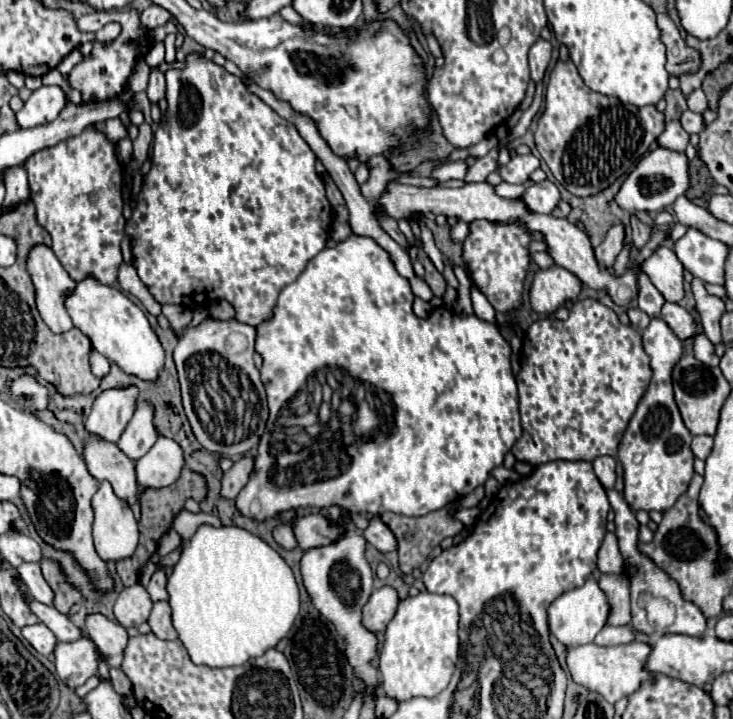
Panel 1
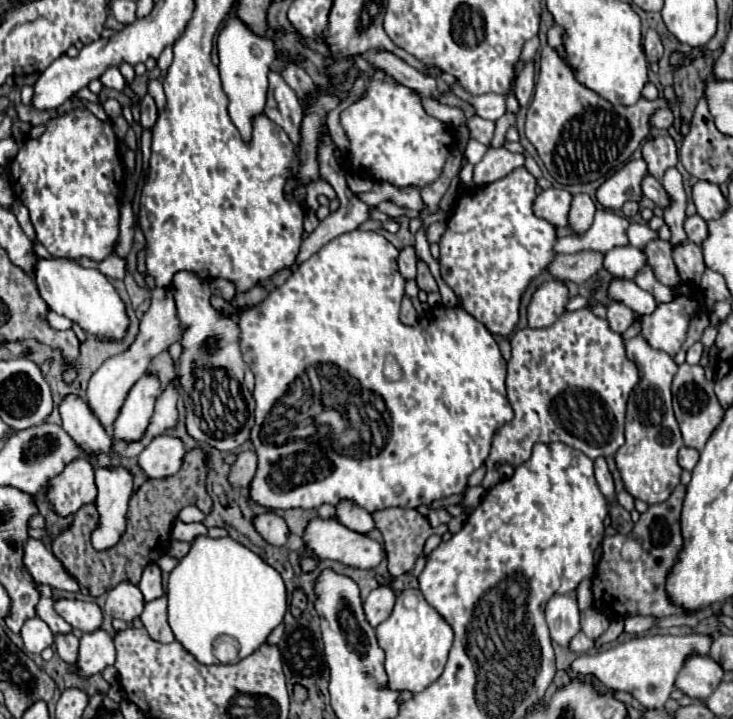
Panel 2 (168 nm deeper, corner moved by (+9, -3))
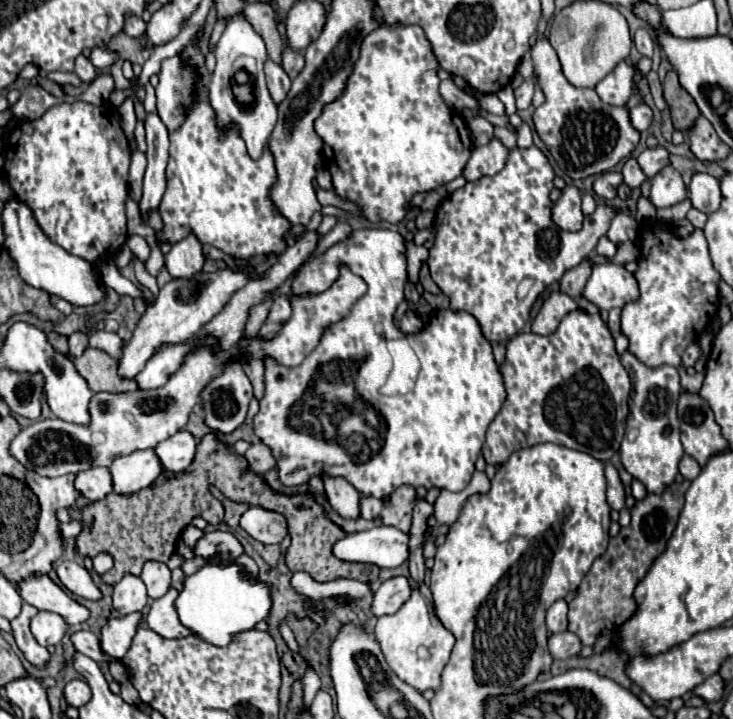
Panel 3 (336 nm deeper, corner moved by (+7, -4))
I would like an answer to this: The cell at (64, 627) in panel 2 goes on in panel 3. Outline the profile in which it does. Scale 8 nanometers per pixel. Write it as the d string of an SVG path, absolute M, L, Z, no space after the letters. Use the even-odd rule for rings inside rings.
M74 632L72 634L72 642L74 642L74 648L80 654L92 658L94 662L114 662L114 658L110 658L108 654L104 654L98 636L92 634L92 632Z

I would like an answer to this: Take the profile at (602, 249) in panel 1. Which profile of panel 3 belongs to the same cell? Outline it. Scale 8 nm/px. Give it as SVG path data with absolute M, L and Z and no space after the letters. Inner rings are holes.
M588 260L580 262L576 268L568 270L562 276L562 280L560 280L560 292L564 292L564 294L572 296L574 300L578 300L582 296L582 290L586 286L586 280L588 280L590 272L592 272L592 264Z

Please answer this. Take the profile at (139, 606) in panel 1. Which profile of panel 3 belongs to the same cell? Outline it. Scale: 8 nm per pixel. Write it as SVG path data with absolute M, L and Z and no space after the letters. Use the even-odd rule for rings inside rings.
M126 574L116 586L114 586L114 608L120 614L130 614L130 612L138 612L148 604L148 596L146 596L146 586L140 580L140 576L134 574Z

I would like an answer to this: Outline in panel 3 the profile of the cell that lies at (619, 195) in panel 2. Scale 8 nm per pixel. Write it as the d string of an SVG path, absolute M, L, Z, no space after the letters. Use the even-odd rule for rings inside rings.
M604 172L604 174L600 174L600 176L594 180L592 190L594 190L598 196L602 196L602 198L612 200L612 198L616 198L616 188L618 188L620 182L622 182L620 172Z

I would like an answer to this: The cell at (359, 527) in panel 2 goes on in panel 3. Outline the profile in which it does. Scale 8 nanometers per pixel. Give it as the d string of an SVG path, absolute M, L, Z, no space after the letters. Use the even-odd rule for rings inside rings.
M322 474L322 482L324 482L324 490L326 490L326 496L328 496L328 502L332 504L332 508L340 516L344 516L344 518L358 518L360 516L358 492L348 480Z

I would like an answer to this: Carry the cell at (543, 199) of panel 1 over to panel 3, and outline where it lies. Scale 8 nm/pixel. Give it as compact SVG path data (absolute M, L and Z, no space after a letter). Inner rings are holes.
M566 186L558 202L552 208L552 220L562 228L576 232L582 228L582 210L580 210L580 190L576 186Z

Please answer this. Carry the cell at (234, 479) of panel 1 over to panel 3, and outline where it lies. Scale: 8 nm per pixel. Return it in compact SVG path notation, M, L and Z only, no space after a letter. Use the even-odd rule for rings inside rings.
M264 442L252 444L244 456L248 458L250 468L258 474L264 474L264 472L268 472L270 468L276 466L276 458L272 456L272 450Z

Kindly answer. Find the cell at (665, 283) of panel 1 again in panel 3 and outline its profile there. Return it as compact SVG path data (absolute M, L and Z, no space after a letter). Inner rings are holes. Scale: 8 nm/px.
M602 236L602 238L598 240L596 252L598 252L598 254L602 254L602 256L606 256L606 258L612 258L612 256L616 254L616 244L614 244L614 242L610 242L606 236Z

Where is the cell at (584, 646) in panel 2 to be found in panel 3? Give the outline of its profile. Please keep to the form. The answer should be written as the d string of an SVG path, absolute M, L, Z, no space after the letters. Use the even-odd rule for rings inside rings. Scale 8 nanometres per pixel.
M558 632L558 634L550 634L548 636L548 650L552 654L552 658L570 658L570 656L578 656L580 654L580 640L576 640L576 636L572 636L572 632Z

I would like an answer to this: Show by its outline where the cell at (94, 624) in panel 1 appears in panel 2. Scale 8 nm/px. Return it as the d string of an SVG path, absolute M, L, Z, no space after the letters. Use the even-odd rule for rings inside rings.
M60 599L54 603L58 615L66 619L74 629L82 633L94 633L102 627L102 611L96 603L76 601L76 599Z

